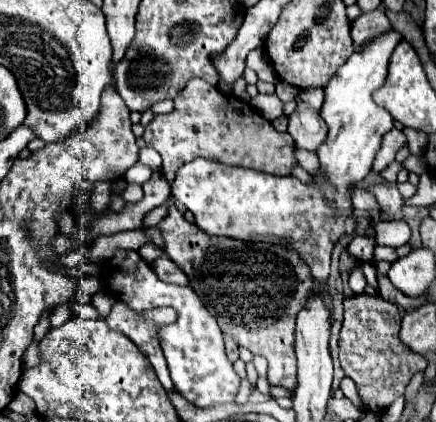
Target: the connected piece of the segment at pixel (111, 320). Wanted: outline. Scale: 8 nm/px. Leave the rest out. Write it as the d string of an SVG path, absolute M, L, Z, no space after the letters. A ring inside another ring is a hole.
M115 302L109 318L105 320L109 324L109 328L125 334L127 338L131 338L137 344L137 348L149 358L149 362L159 376L159 382L163 384L163 388L167 392L175 392L176 389L155 330L159 324L171 324L175 318L177 318L177 314L171 308L155 308L143 316L137 316L137 314L131 314L131 310L127 310L127 306L123 306L123 302Z

